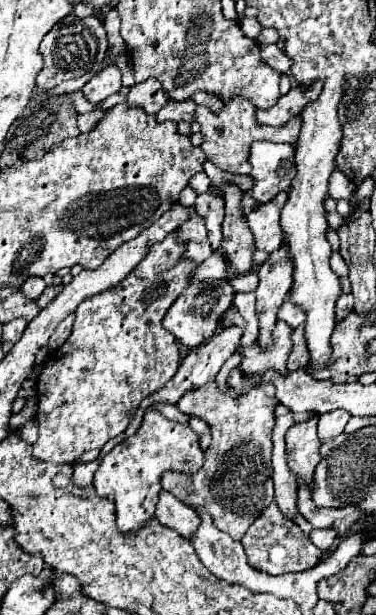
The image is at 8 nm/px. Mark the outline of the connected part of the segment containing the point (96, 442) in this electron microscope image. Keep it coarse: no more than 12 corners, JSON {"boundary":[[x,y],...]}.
{"boundary":[[171,231],[81,301],[37,379],[33,457],[73,463],[175,375]]}

